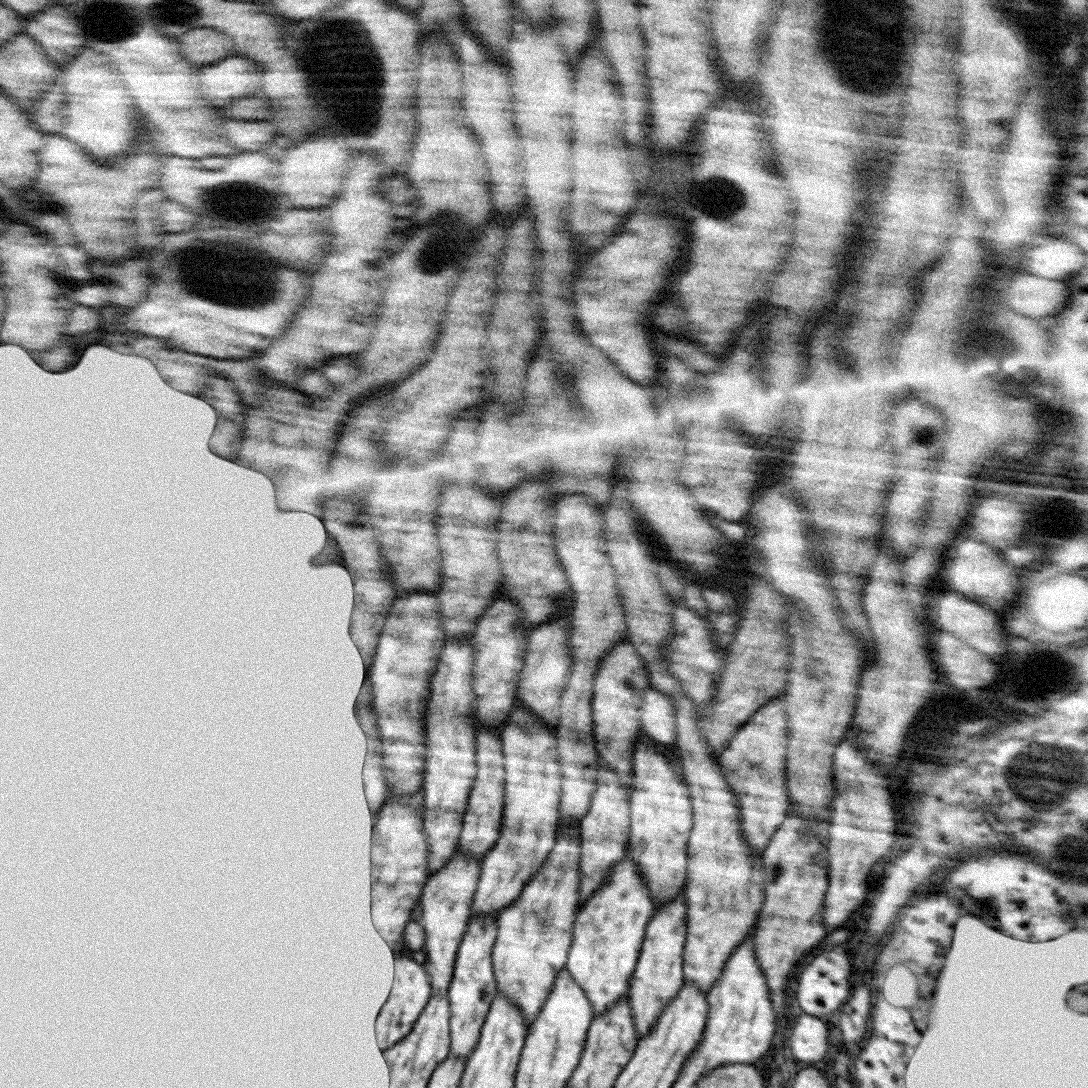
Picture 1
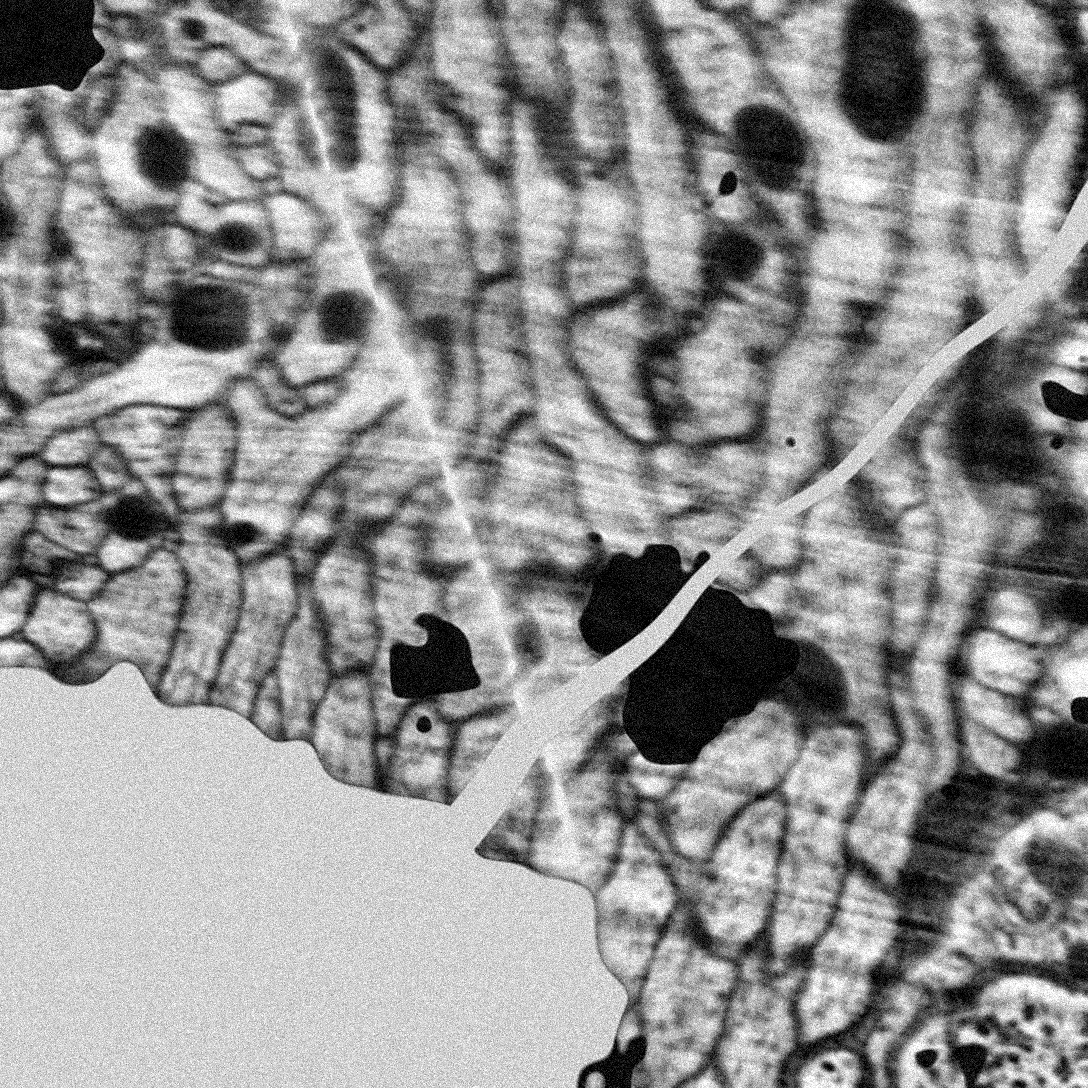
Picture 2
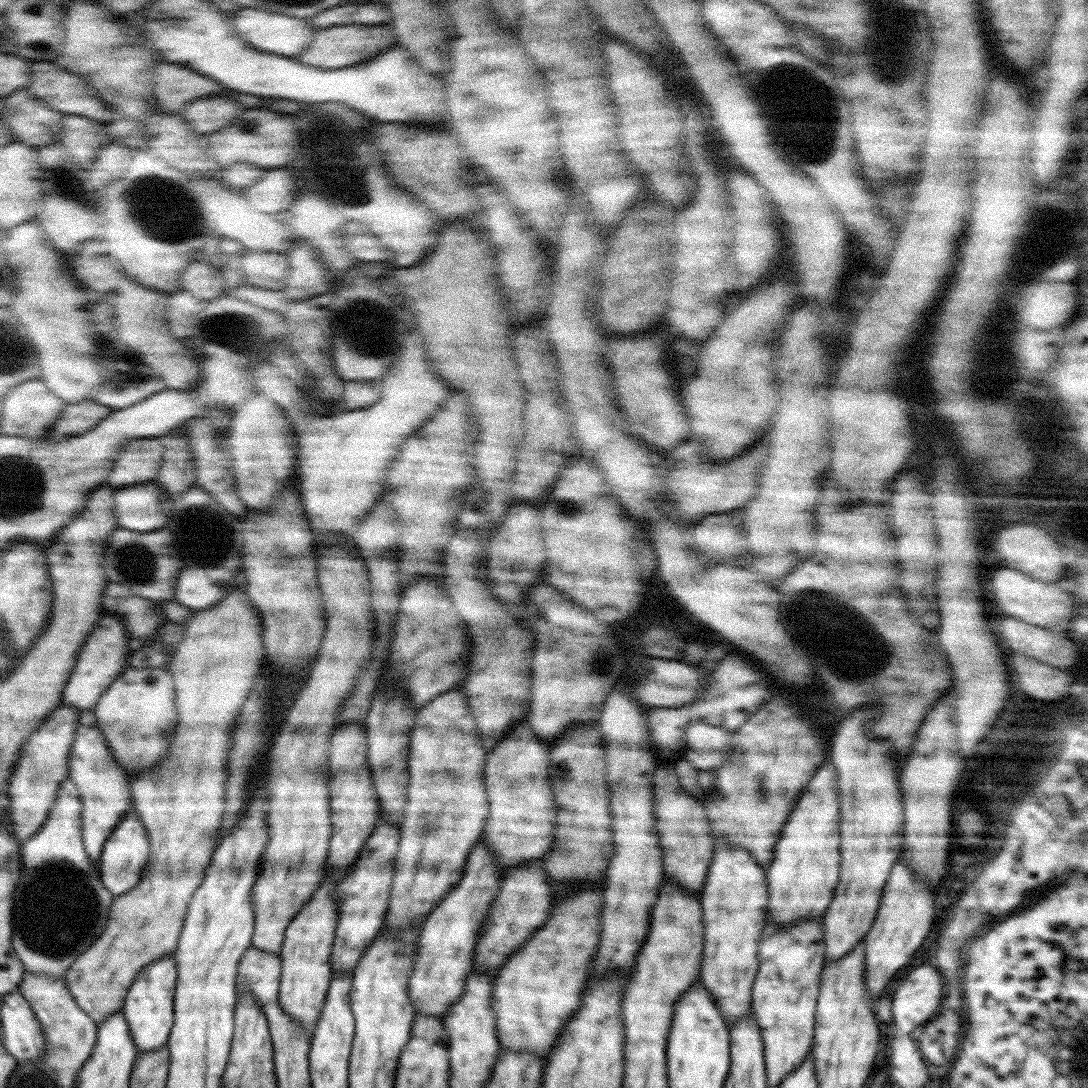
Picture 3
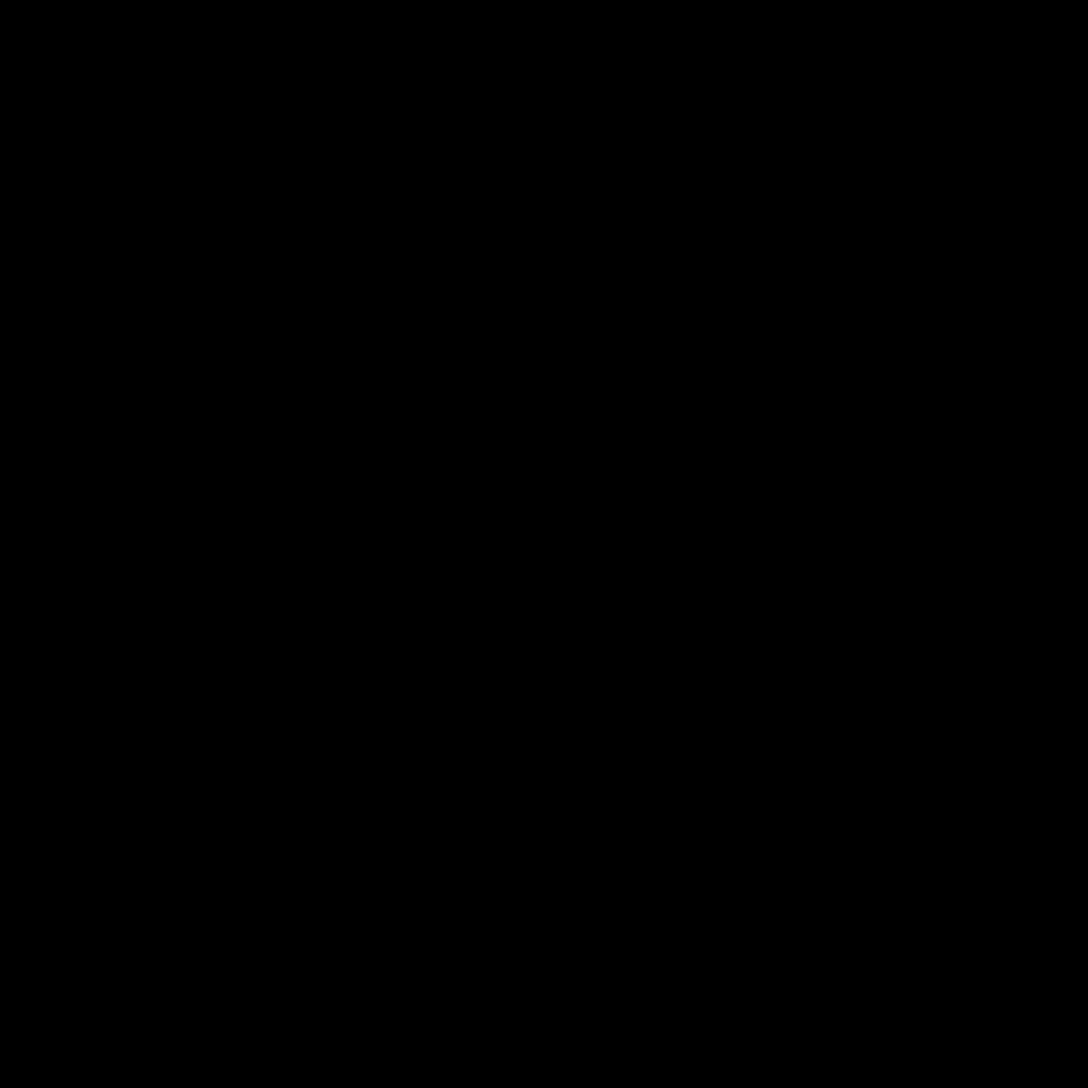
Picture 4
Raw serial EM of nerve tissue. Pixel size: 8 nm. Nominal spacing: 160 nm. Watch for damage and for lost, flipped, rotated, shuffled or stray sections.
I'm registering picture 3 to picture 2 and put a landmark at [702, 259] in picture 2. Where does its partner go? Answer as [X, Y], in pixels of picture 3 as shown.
[737, 230]

